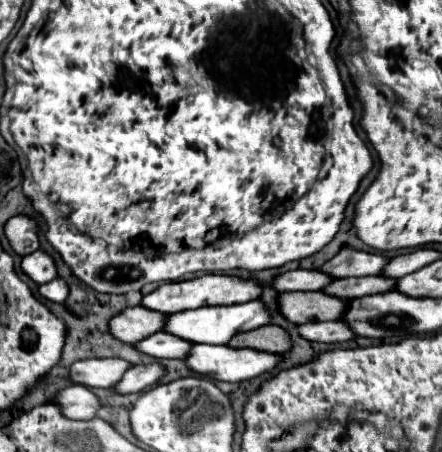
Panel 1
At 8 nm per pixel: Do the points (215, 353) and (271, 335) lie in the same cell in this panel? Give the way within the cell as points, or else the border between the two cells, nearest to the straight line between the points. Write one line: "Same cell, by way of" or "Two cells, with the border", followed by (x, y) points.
Two cells, with the border (228, 344), (229, 346), (233, 346), (233, 348), (256, 348), (259, 350), (274, 352), (275, 354), (281, 353), (284, 355)

